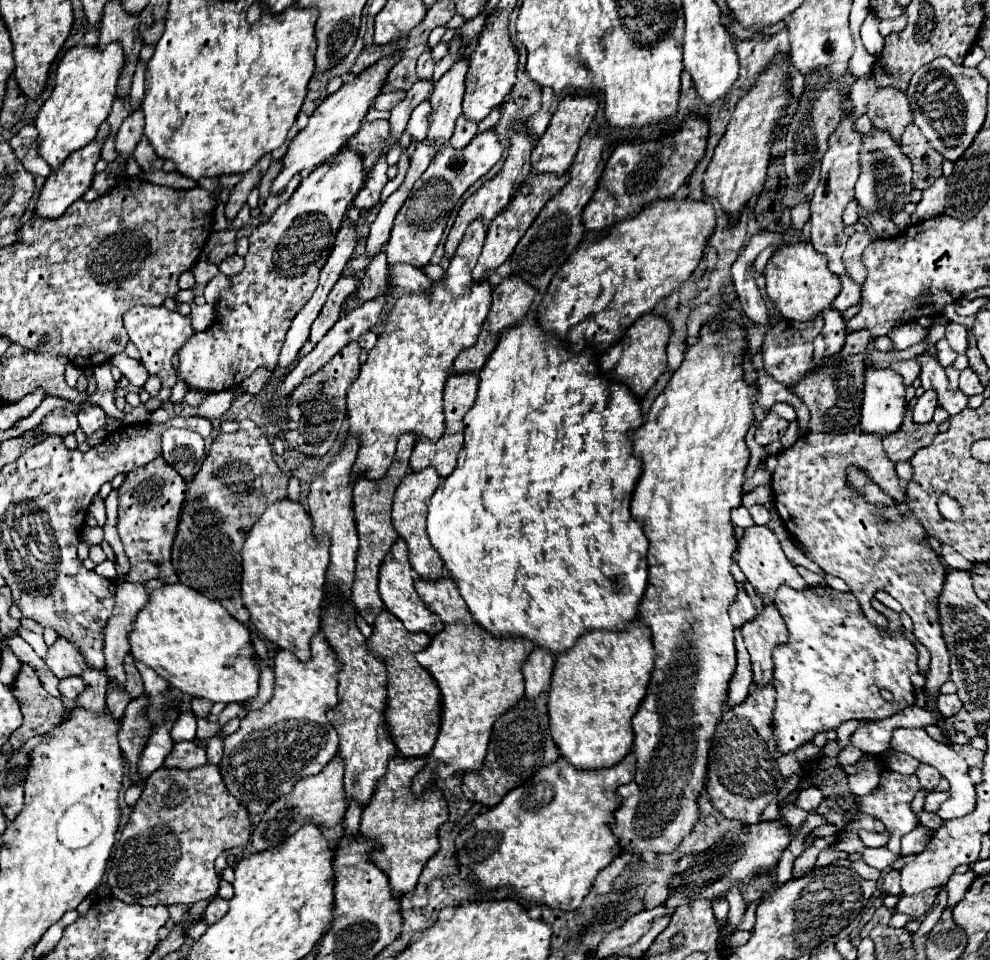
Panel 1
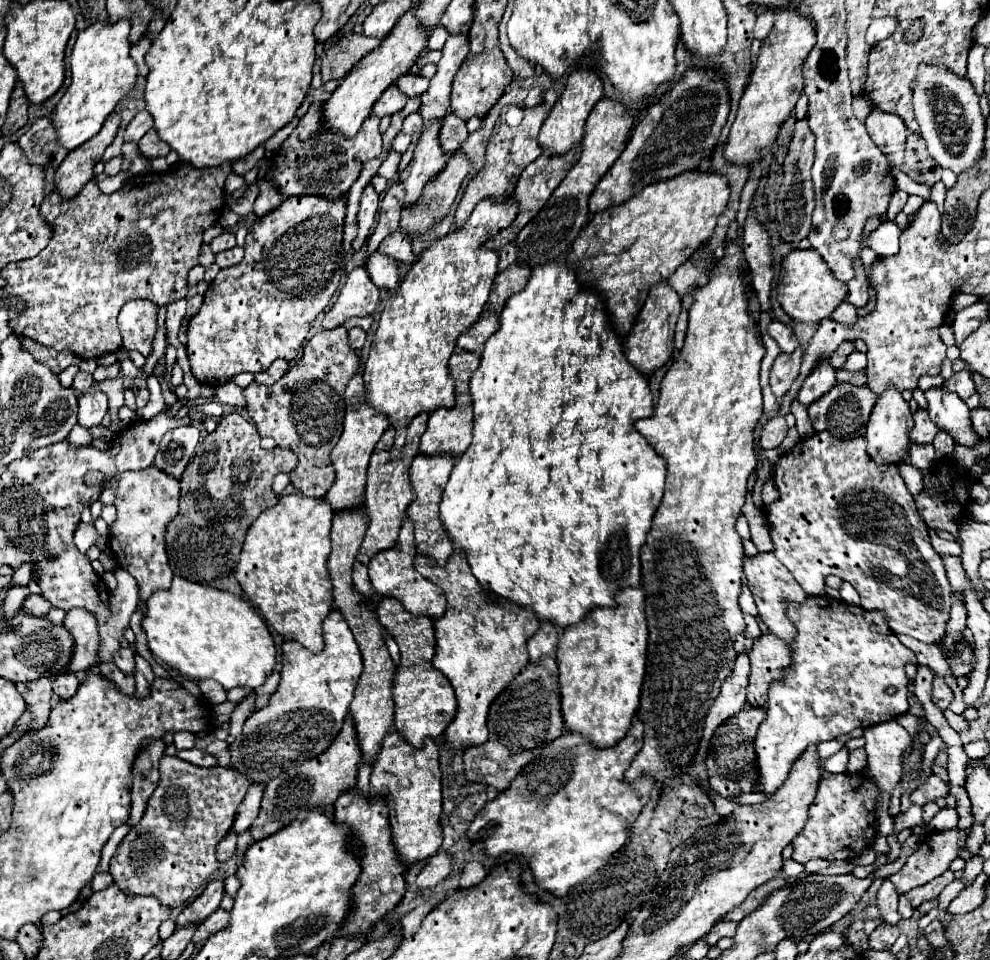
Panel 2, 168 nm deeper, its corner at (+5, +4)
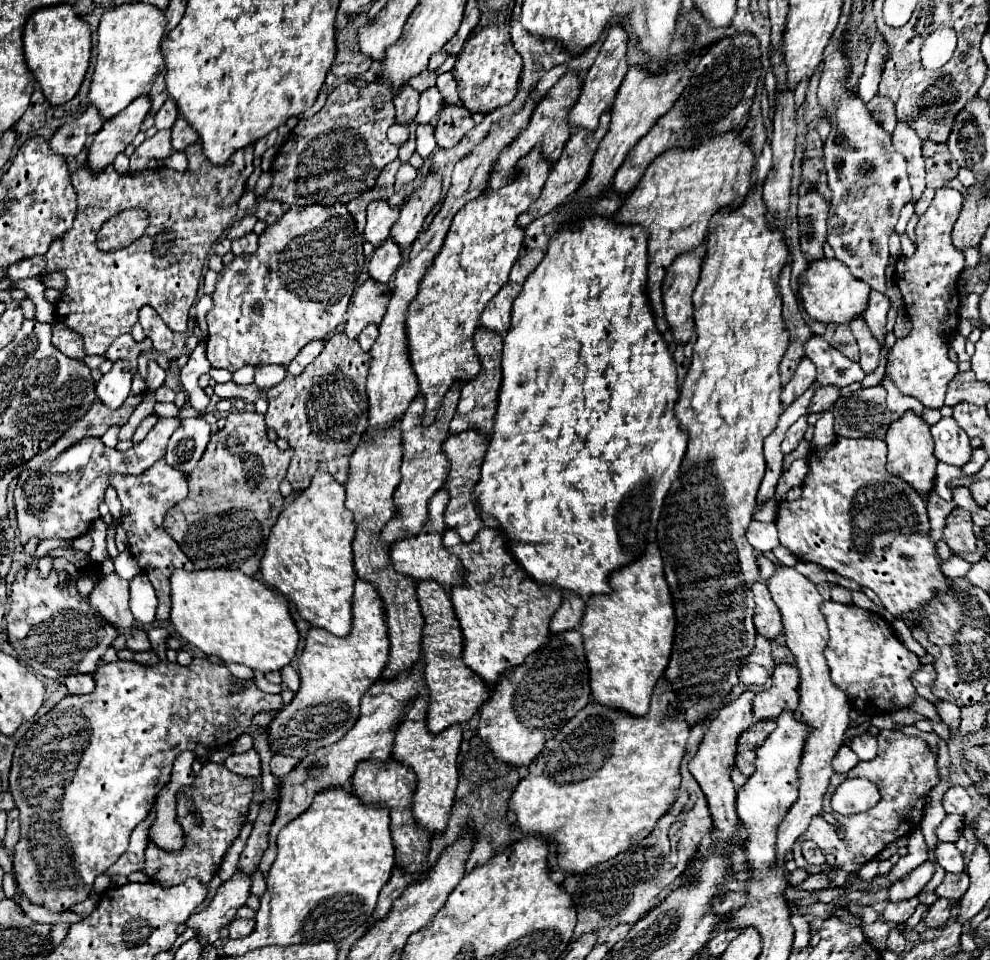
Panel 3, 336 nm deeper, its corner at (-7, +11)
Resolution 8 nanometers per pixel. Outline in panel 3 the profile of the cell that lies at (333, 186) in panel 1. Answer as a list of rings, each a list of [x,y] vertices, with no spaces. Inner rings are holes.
[[[292,205],[280,221],[264,229],[256,253],[236,257],[220,271],[216,291],[212,293],[214,307],[206,315],[210,329],[206,355],[210,365],[230,373],[244,365],[288,365],[304,345],[308,345],[312,339],[328,337],[330,331],[334,331],[344,321],[344,313],[364,263],[366,257],[362,253],[362,235],[356,231],[354,219],[346,205]]]

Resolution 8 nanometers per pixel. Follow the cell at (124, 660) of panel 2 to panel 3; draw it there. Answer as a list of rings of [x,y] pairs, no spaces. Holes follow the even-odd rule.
[[[132,627],[126,633],[126,647],[132,651],[148,651],[150,649],[150,641],[148,641],[148,633],[140,627]]]

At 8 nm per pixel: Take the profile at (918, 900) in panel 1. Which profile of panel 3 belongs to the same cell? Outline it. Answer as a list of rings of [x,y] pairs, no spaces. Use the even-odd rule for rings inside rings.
[[[946,873],[944,881],[942,881],[942,883],[938,885],[938,889],[936,889],[936,895],[938,895],[938,897],[946,897],[946,899],[958,901],[958,899],[966,893],[968,885],[970,885],[970,879],[968,879],[966,873],[960,873],[960,875]]]

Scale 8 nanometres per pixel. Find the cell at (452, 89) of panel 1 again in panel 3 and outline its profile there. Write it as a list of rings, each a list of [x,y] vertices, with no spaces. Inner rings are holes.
[[[432,173],[424,177],[424,183],[418,191],[408,199],[408,203],[400,209],[400,219],[392,227],[392,239],[400,245],[400,249],[408,249],[418,237],[424,219],[432,211],[432,207],[440,199],[440,179]]]

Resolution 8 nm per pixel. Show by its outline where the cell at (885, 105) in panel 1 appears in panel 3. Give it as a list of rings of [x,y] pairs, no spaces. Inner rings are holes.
[[[898,123],[896,131],[892,135],[892,145],[908,161],[908,173],[910,173],[910,183],[912,183],[912,203],[916,203],[926,189],[922,141],[908,127],[908,123]]]

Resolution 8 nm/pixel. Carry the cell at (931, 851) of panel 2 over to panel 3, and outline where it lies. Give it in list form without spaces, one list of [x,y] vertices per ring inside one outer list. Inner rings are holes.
[[[930,861],[918,865],[914,871],[910,871],[902,881],[894,883],[888,891],[888,901],[906,901],[906,899],[912,899],[916,897],[924,885],[930,881],[932,877],[932,871],[934,871],[934,865]]]

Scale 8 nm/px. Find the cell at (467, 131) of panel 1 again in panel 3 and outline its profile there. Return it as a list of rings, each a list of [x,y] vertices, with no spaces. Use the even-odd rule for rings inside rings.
[[[444,105],[438,113],[434,125],[434,137],[438,147],[454,147],[472,127],[474,121],[462,105]]]

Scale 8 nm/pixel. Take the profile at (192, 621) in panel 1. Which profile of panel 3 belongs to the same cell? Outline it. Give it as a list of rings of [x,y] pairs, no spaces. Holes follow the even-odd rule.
[[[178,569],[170,577],[172,581],[172,623],[176,627],[176,633],[180,641],[204,655],[216,655],[224,663],[242,663],[254,671],[266,673],[266,671],[278,671],[284,665],[288,665],[294,655],[296,647],[300,643],[300,633],[296,629],[296,623],[290,613],[288,599],[266,587],[264,583],[256,581],[254,577],[248,577],[240,571],[228,571],[228,569],[202,569],[202,571],[182,571]]]

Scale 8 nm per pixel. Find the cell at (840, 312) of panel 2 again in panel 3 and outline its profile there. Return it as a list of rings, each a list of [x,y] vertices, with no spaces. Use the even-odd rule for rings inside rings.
[[[862,317],[854,319],[848,323],[852,333],[858,339],[858,347],[860,347],[860,367],[864,369],[864,373],[874,373],[878,363],[880,363],[880,345],[876,343],[876,339],[872,337],[872,333],[868,331],[868,325],[864,323]]]

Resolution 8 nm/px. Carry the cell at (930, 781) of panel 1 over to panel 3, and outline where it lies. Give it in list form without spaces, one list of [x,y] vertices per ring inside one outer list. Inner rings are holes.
[[[950,787],[942,799],[942,805],[946,813],[956,813],[956,815],[966,815],[972,809],[970,795],[966,793],[964,787]]]

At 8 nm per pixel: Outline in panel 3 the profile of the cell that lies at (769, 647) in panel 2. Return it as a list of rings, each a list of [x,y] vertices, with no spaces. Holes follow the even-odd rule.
[[[776,665],[772,673],[772,687],[756,693],[752,713],[756,721],[778,719],[784,709],[796,711],[798,707],[798,669],[794,665]]]

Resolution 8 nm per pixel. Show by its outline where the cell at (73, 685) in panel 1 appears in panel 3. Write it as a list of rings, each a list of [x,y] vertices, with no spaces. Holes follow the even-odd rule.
[[[70,675],[64,679],[64,685],[72,695],[88,695],[94,689],[94,679],[92,675]]]

